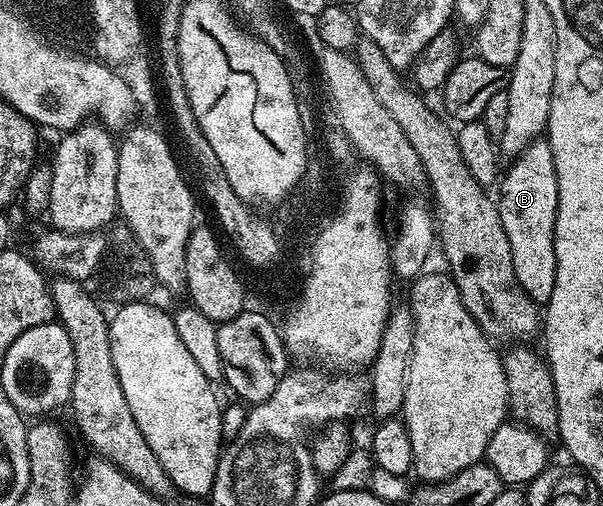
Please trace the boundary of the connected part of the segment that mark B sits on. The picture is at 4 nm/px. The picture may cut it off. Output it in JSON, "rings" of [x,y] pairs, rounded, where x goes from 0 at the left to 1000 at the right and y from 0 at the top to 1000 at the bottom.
{"rings":[[[887,277],[847,314],[849,330],[837,334],[828,362],[826,405],[833,427],[833,451],[839,451],[839,466],[846,474],[846,498],[852,506],[852,545],[859,545],[859,561],[892,601],[907,601],[912,577],[919,577],[919,545],[922,543],[922,508],[919,506],[919,443],[925,419],[925,356],[919,332],[919,308],[907,279]]]}

